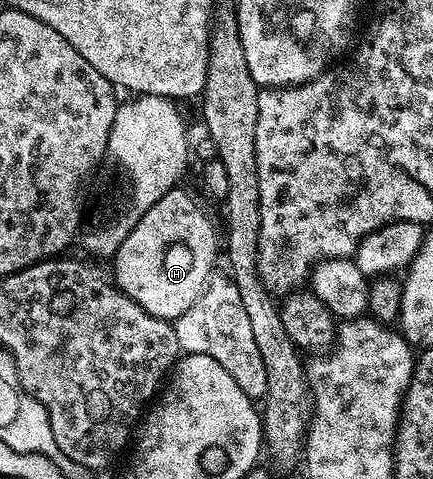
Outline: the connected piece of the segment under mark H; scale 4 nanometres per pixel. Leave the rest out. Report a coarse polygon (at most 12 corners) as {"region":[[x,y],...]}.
{"region":[[186,191],[137,216],[112,282],[179,319],[220,259],[220,231]]}

